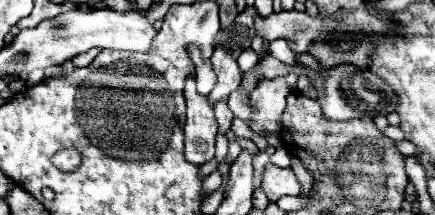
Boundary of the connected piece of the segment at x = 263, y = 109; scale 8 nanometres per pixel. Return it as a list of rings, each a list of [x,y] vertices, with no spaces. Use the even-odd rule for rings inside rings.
[[[285,75],[277,79],[265,79],[259,87],[249,95],[253,115],[247,123],[255,133],[275,133],[281,127],[281,115],[285,111],[285,97],[291,91],[297,91],[297,77]]]

